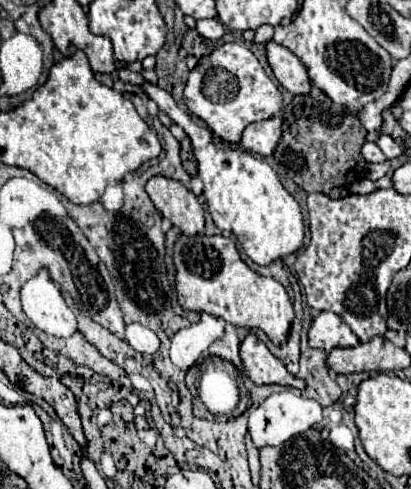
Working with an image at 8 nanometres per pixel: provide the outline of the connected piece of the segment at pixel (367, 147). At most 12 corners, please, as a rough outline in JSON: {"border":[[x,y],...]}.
{"border":[[375,143],[363,145],[363,157],[371,163],[383,163],[387,157]]}

